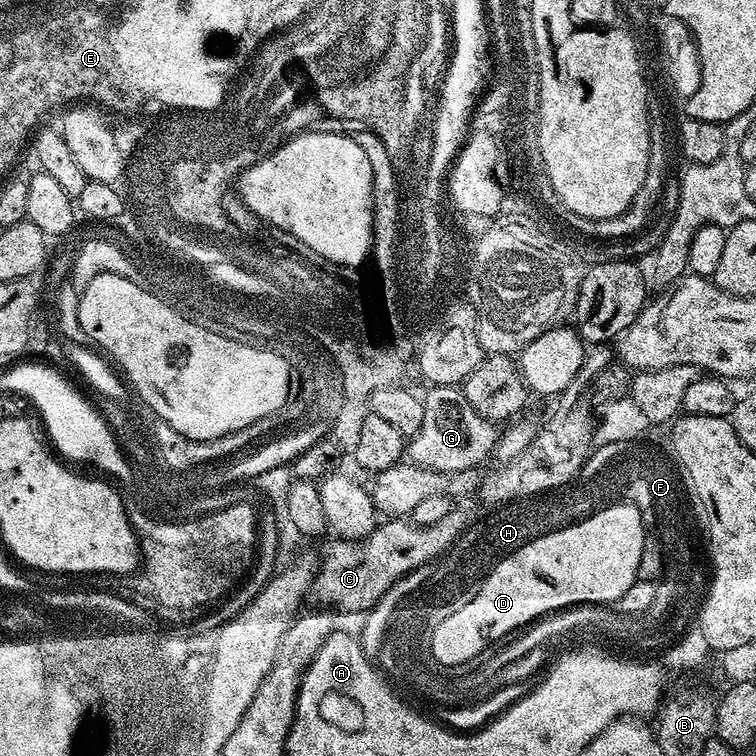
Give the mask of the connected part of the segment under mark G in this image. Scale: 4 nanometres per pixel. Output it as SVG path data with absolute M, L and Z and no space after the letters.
M434 387L425 391L422 399L422 426L406 446L411 463L430 471L467 472L476 463L491 457L494 444L500 441L501 429L474 410L459 387Z

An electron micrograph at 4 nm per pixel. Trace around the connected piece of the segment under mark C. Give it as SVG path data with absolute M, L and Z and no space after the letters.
M451 507L448 514L433 524L419 525L404 518L390 518L376 525L373 532L360 541L331 539L326 546L328 552L313 577L311 597L324 602L325 607L346 614L367 613L403 576L421 569L440 554L445 555L448 548L459 541L470 521L471 516Z

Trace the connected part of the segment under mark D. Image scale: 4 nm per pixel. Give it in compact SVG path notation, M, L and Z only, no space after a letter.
M610 506L608 512L588 516L588 524L580 524L572 532L548 536L548 540L524 548L520 556L512 556L508 564L496 568L496 576L484 584L484 592L438 626L433 633L434 658L456 670L485 655L488 644L499 642L504 628L512 628L544 608L556 608L568 600L617 600L638 579L646 539L644 524L645 517L632 512L631 506Z

